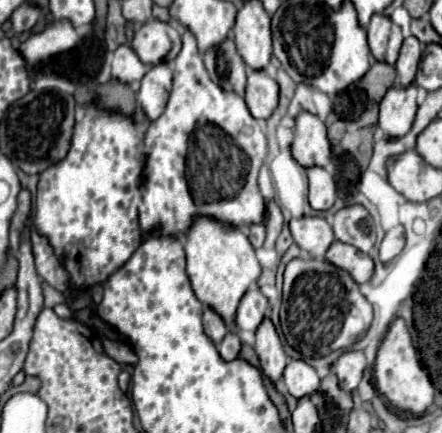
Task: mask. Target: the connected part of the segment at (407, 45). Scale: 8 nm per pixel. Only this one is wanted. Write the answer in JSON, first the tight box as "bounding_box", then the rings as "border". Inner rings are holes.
{"bounding_box":[396,37,422,87],"border":[[[416,37],[404,39],[400,57],[396,61],[396,73],[398,73],[398,81],[402,87],[410,87],[414,83],[414,77],[420,65],[420,57],[422,57],[422,43]]]}

